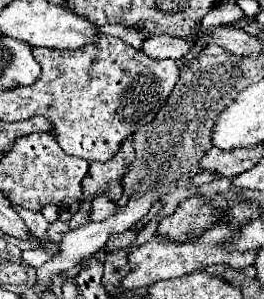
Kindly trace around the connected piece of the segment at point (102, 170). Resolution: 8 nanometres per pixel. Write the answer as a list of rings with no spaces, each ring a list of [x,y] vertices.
[[[131,139],[123,141],[123,145],[119,147],[117,155],[105,163],[91,163],[89,165],[89,173],[83,179],[83,197],[79,197],[77,205],[69,207],[69,213],[77,213],[81,201],[85,199],[93,199],[99,193],[105,193],[111,201],[119,201],[121,197],[121,185],[117,185],[117,181],[121,181],[123,173],[127,171],[129,163],[135,159],[135,151],[131,147]]]

